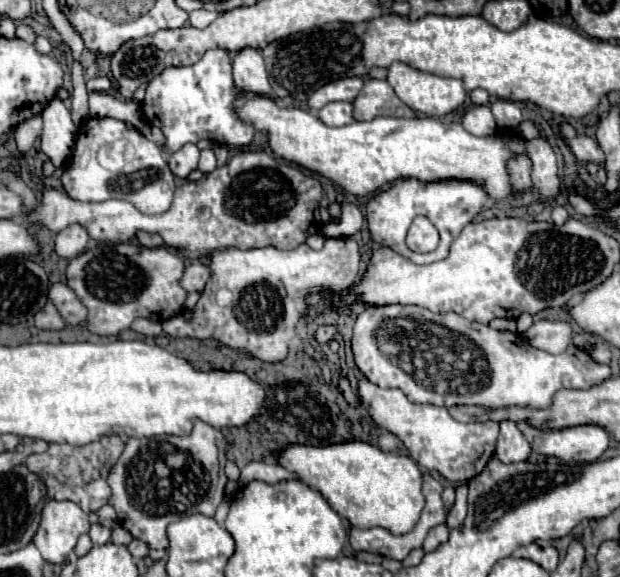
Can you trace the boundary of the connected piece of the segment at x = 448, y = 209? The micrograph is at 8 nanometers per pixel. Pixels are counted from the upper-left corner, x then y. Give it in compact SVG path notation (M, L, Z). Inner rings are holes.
M414 178L398 180L388 190L382 190L382 192L374 194L368 200L368 204L366 204L368 232L370 232L370 238L376 244L388 246L394 252L410 258L416 264L430 264L430 262L436 262L436 260L442 260L442 258L448 256L450 244L456 240L456 236L460 234L460 230L466 224L470 224L484 210L486 202L488 202L488 194L486 194L484 186L478 184L478 182L456 180L456 178L438 180L438 182L422 182L422 180L414 180ZM416 216L430 218L430 222L434 222L434 226L440 232L440 244L430 254L414 254L406 246L406 242L404 242L406 232L410 228L410 222Z

